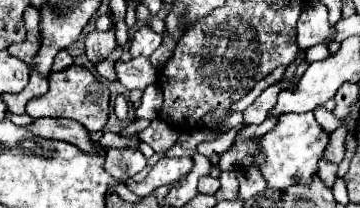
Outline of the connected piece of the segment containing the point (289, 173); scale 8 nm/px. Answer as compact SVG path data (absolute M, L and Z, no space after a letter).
M313 112L281 114L275 128L259 138L253 162L259 166L269 188L285 190L289 184L309 184L311 176L317 172L317 160L327 148L327 142L329 134L323 134L323 128L315 120Z

